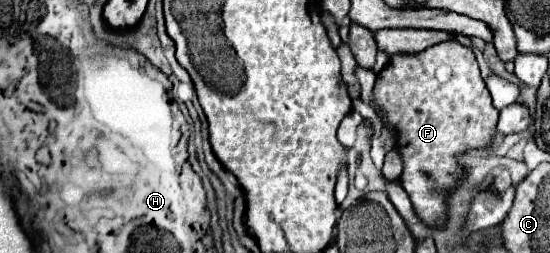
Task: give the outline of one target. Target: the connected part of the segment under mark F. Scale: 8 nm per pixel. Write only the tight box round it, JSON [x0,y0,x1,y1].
[373,39,499,225]

